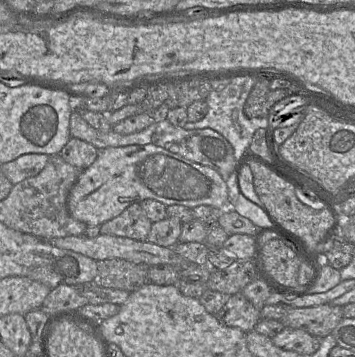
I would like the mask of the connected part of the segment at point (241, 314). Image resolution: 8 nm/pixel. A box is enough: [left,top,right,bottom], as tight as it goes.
[215,292,260,333]

